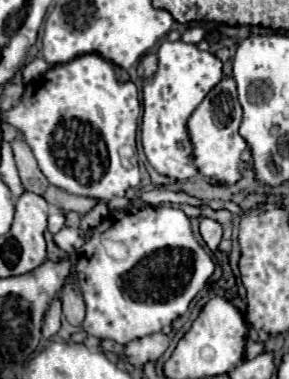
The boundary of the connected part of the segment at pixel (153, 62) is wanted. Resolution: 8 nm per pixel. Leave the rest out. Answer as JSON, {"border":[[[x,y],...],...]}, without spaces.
{"border":[[[154,53],[144,55],[142,61],[140,61],[140,65],[138,65],[138,75],[140,75],[142,79],[148,79],[148,77],[156,71],[156,65],[158,65],[158,57],[156,57]]]}

